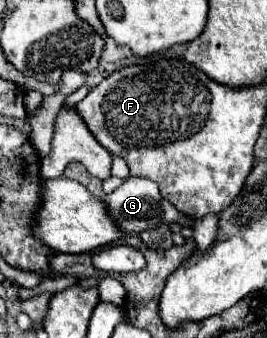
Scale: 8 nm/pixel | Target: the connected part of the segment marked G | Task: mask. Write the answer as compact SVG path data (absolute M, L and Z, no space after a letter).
M128 177L114 193L104 197L110 215L116 219L116 223L126 231L126 233L142 233L150 227L156 227L160 223L172 223L178 221L180 225L194 225L192 219L188 219L184 213L174 211L174 205L170 205L158 191L158 185L146 177Z

